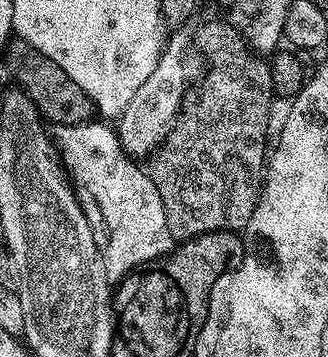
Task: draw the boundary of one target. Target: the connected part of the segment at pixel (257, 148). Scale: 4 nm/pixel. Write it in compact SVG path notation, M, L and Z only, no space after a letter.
M215 21L205 26L195 41L207 62L207 72L199 85L201 90L193 106L191 101L182 112L165 142L157 146L148 162L150 165L147 165L159 191L159 199L163 199L167 227L177 243L211 231L241 231L248 225L261 196L263 168L267 163L265 140L269 137L269 104L275 101L269 62L249 48L242 30L240 33L225 21Z

